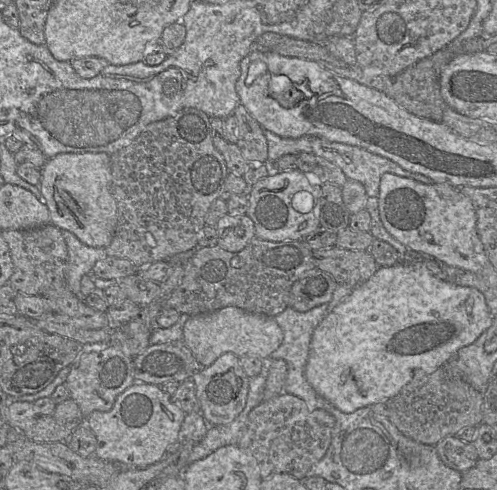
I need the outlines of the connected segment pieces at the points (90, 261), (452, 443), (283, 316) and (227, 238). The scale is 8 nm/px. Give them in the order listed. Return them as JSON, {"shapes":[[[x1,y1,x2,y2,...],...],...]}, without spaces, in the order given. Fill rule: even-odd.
{"shapes":[[[61,230,68,248,68,267,65,279,69,289,82,301,80,282,84,275,92,273,95,263,107,257,105,248,90,247,82,243,72,232]],[[456,435,445,437,435,445,435,448,446,466,461,473,474,467,479,460,474,445,462,441]],[[328,304,317,306,307,312,299,312,292,307,287,307,283,312,273,318,284,333,282,344,271,354,269,359,282,359,286,362,288,372,284,385,284,392,301,398,310,410,322,409,331,414,332,410,325,408,318,400,324,398,311,386,305,376,305,367,308,361,310,344,313,333,321,321,328,315]],[[226,214,219,219,215,226,217,244,230,252,239,252,255,237,253,220,246,214]]]}

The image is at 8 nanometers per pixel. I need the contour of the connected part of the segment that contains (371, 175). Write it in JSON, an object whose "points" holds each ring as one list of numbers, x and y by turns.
{"points":[[317,136,311,137,311,143,315,155,337,165,349,180,362,183,368,197,379,195,380,179,385,173,410,178,426,185,434,183,422,174,409,172,395,162,358,146,330,142]]}

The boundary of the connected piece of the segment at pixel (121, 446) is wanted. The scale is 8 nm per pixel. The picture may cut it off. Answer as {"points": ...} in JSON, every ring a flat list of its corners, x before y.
{"points":[[134,382,118,395,110,411,94,411,87,418,87,426,97,439,94,457,125,467,146,469,160,461,168,447,178,441,186,415,158,386]]}

